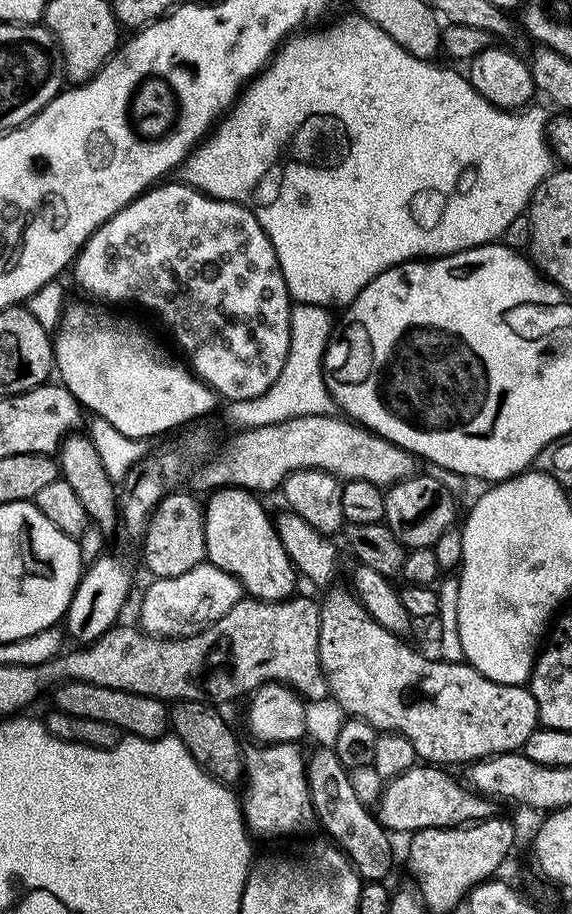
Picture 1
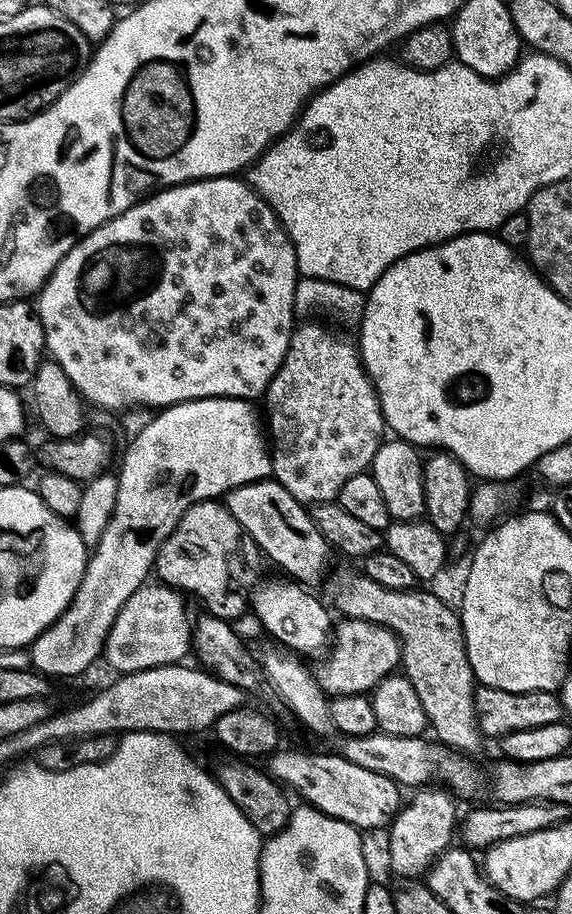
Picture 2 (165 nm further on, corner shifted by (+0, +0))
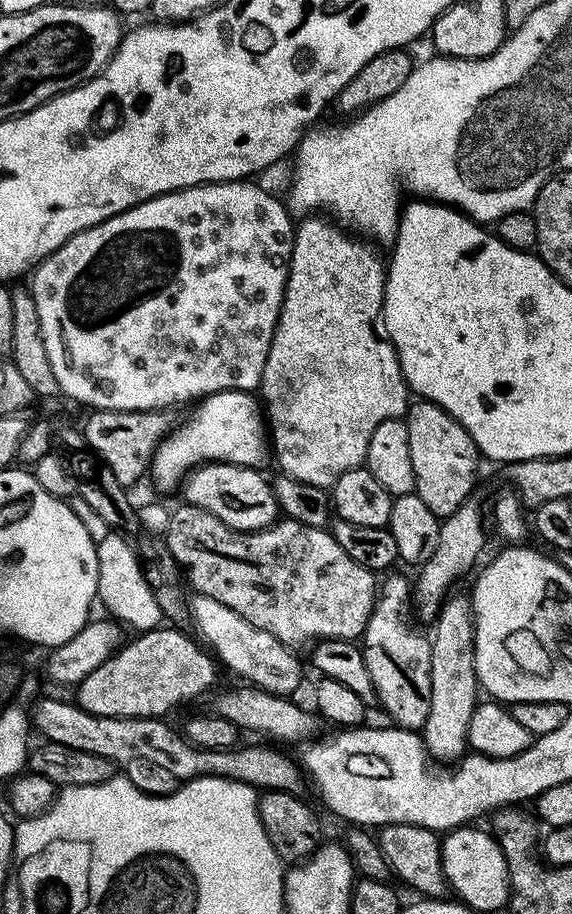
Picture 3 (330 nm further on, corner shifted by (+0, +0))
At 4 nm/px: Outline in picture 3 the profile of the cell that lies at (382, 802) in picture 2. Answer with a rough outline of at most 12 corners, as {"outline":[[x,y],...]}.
{"outline":[[40,700],[50,744],[117,766],[145,760],[177,781],[221,776],[303,793],[288,756],[252,744],[206,750],[164,718],[102,718]]}

